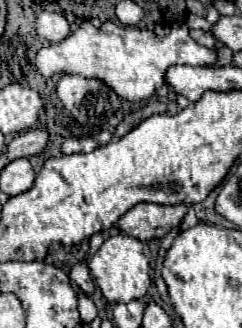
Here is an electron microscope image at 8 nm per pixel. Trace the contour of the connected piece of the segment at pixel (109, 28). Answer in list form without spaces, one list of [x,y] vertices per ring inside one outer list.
[[[85,21],[77,31],[63,41],[53,43],[37,51],[35,67],[43,77],[59,73],[81,75],[87,79],[99,79],[111,87],[119,97],[129,101],[149,99],[163,83],[163,75],[171,65],[213,65],[215,51],[195,43],[189,37],[189,27],[173,27],[169,35],[159,37],[149,29],[123,27],[113,21],[105,21],[99,29]]]

